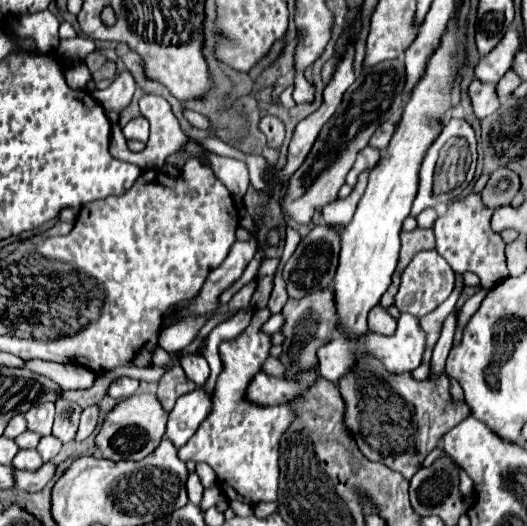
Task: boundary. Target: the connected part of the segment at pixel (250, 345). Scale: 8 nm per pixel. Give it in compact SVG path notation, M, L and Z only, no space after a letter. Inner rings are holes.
M269 310L253 312L251 324L245 332L229 342L219 346L219 356L223 362L223 370L217 376L217 384L213 390L213 408L205 422L197 428L193 438L177 452L183 462L205 462L209 464L219 480L221 490L229 494L237 494L245 504L257 506L261 502L277 500L277 484L279 484L279 438L281 432L293 420L291 408L283 406L253 406L245 400L245 388L249 380L261 370L265 362L271 340L261 332L261 324L269 318Z

